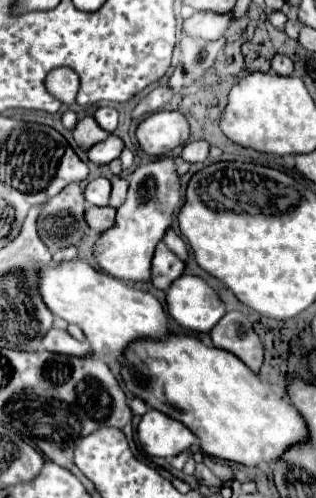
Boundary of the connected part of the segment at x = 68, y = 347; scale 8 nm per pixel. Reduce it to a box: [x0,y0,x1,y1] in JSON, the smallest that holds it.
[43,327,91,357]

